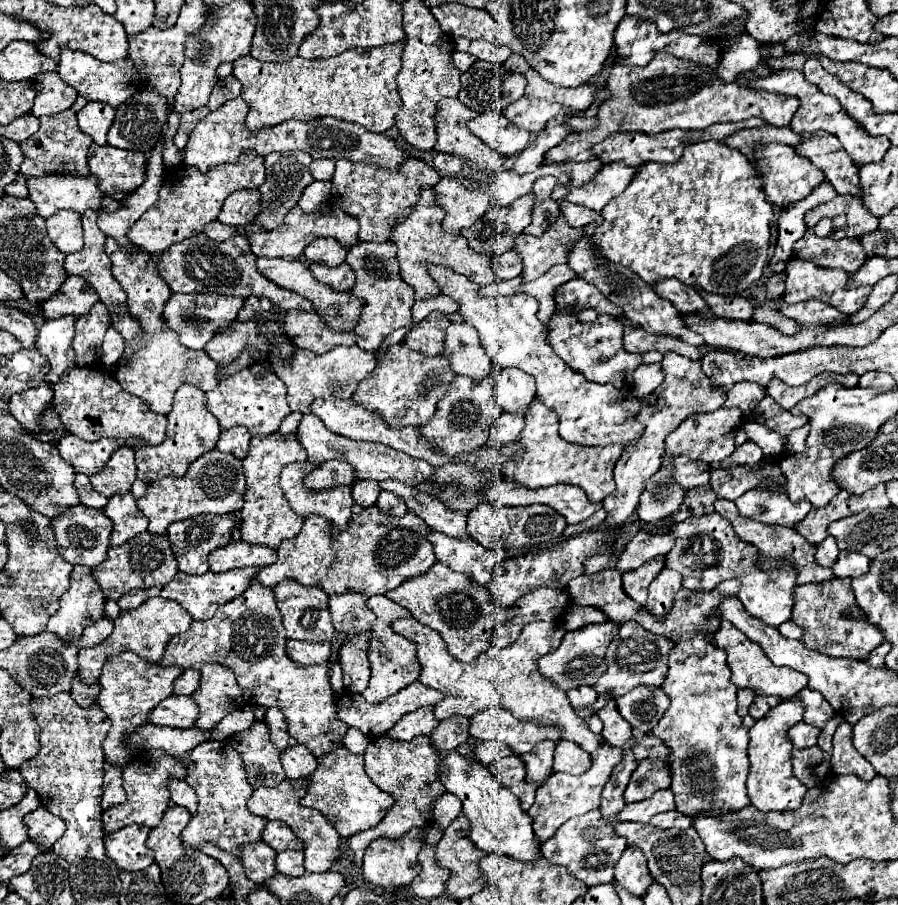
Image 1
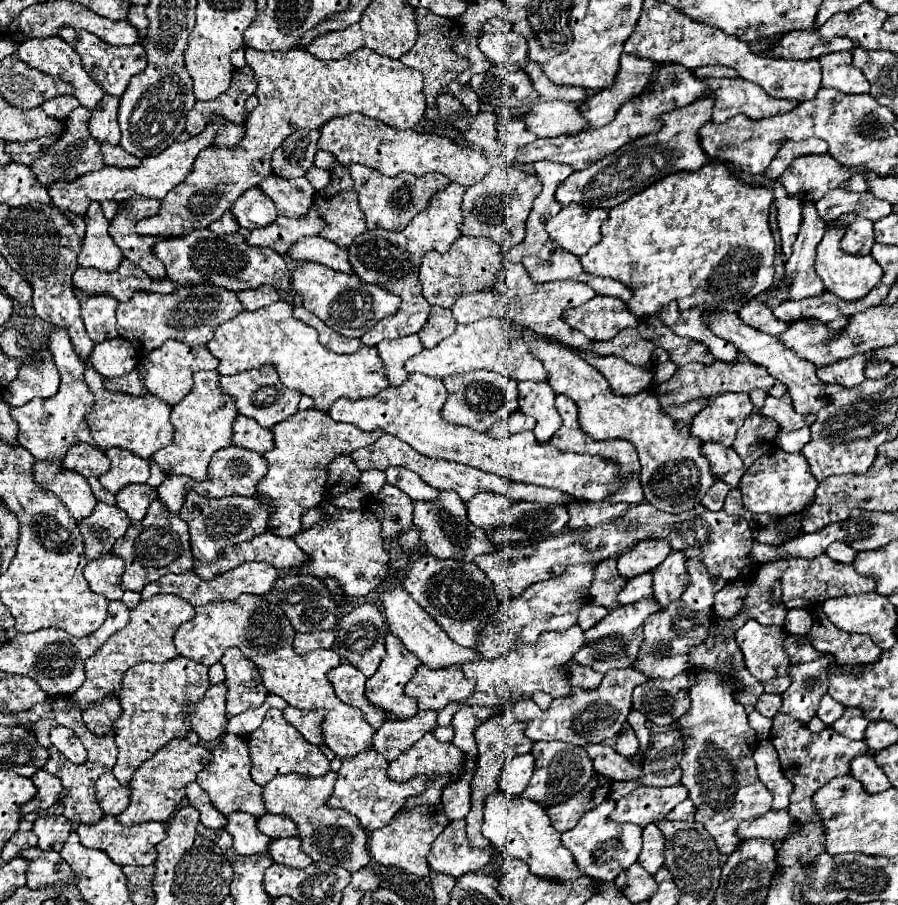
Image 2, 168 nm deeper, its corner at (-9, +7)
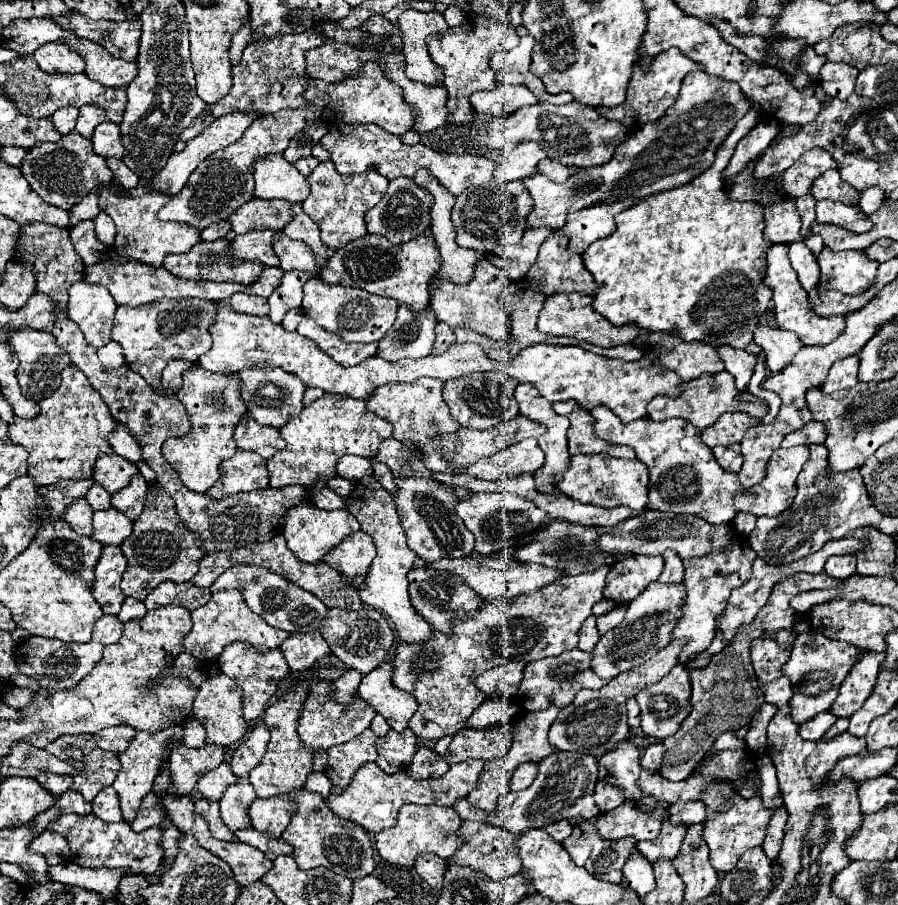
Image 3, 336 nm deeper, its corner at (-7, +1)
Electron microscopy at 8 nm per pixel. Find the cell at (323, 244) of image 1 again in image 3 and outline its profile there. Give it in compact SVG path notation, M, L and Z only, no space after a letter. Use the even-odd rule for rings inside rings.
M330 161L318 163L318 167L308 175L308 183L310 183L310 195L302 203L302 209L318 225L320 239L330 251L338 251L346 247L350 241L364 237L368 233L364 213L382 199L388 187L386 177L374 171L362 175L340 175Z

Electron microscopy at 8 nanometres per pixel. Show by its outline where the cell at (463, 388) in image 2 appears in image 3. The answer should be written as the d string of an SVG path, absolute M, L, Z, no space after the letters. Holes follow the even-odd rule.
M496 371L488 373L472 373L460 379L452 379L444 383L444 401L450 409L454 421L468 429L490 429L498 423L510 421L518 415L518 403L514 399L514 389L518 383L510 379L510 375L502 375Z

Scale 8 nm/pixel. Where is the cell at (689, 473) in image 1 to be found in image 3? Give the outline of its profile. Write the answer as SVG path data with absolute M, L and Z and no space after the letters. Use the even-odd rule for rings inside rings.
M726 445L726 447L714 447L712 449L718 465L724 469L724 471L730 471L730 473L738 473L740 467L742 467L742 457L740 457L740 445Z

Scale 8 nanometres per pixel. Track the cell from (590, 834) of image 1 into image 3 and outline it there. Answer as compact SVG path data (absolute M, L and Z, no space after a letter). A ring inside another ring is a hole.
M598 817L578 823L568 839L562 841L572 861L602 881L620 883L622 867L634 849L634 839L602 839L596 829Z

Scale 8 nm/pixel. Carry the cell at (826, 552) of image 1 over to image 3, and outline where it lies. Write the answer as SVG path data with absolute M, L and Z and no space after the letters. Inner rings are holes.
M834 555L826 561L824 571L834 579L846 579L856 573L856 557L854 555Z

